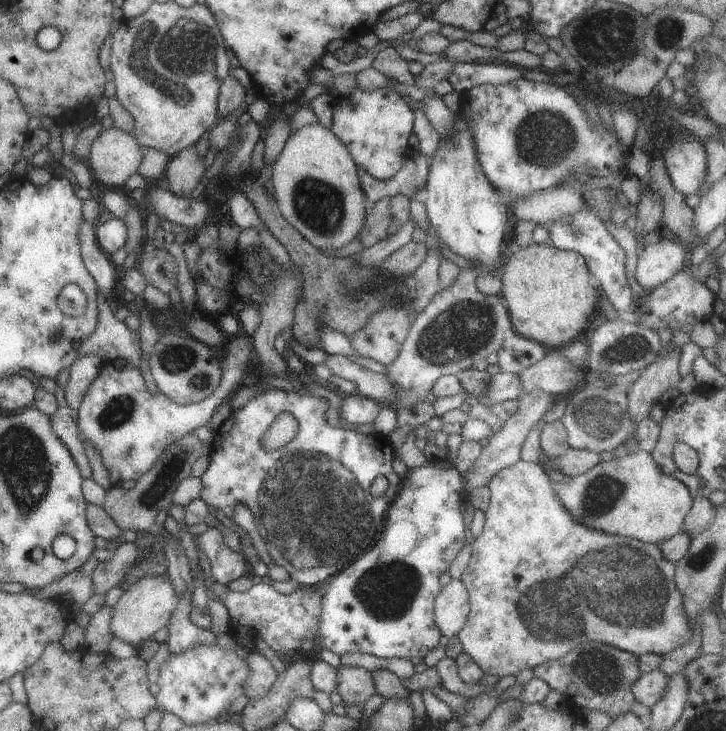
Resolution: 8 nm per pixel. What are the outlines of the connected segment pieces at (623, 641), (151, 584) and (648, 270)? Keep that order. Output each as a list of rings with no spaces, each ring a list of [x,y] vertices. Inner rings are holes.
[[[518,461],[497,472],[487,484],[491,492],[488,508],[485,510],[485,524],[482,534],[475,538],[471,544],[471,558],[460,580],[464,583],[469,594],[469,613],[464,626],[457,632],[463,652],[484,671],[484,674],[492,674],[501,679],[505,676],[516,676],[524,669],[533,669],[539,664],[554,661],[574,650],[582,642],[598,642],[608,644],[618,650],[626,650],[634,656],[643,654],[664,655],[672,650],[677,650],[694,638],[693,623],[686,614],[682,594],[675,583],[676,565],[664,560],[660,545],[644,543],[630,538],[600,532],[594,528],[588,528],[572,518],[572,514],[562,506],[554,492],[553,480],[543,470],[540,464],[530,461]]]
[[[168,575],[140,578],[136,584],[132,584],[122,593],[120,600],[113,606],[114,614],[110,620],[112,636],[126,644],[139,646],[144,640],[152,637],[157,630],[167,626],[178,600],[180,596],[176,594],[172,582],[168,580]]]
[[[663,238],[650,240],[638,252],[635,277],[646,292],[660,286],[689,265],[690,250],[684,243],[676,243]]]

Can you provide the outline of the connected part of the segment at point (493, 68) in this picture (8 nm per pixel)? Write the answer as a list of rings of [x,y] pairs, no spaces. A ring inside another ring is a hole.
[[[456,62],[454,70],[448,74],[452,88],[461,93],[479,84],[504,84],[519,79],[524,68],[514,64],[475,64]]]

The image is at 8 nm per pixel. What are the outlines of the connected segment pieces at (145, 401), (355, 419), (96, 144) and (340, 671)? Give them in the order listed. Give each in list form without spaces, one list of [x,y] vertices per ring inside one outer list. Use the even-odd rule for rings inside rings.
[[[239,332],[236,336],[229,337],[228,340],[225,344],[224,357],[221,358],[223,375],[220,378],[220,386],[206,400],[196,404],[180,406],[160,391],[157,391],[156,394],[150,392],[142,377],[142,372],[132,362],[121,358],[114,361],[105,361],[100,372],[98,372],[98,376],[96,376],[96,380],[88,386],[88,390],[86,390],[86,394],[80,402],[77,410],[77,425],[81,436],[84,436],[84,440],[88,440],[102,458],[102,464],[108,470],[108,478],[110,478],[112,487],[120,486],[120,483],[124,480],[137,481],[142,474],[148,472],[156,464],[156,460],[160,460],[162,452],[170,444],[174,444],[177,437],[192,433],[192,430],[196,430],[199,426],[208,425],[218,406],[233,392],[232,388],[237,387],[244,376],[249,376],[249,361],[254,352],[251,336]]]
[[[359,393],[344,394],[343,398],[343,405],[339,412],[339,418],[343,424],[370,424],[380,414],[380,408],[385,406],[385,404]]]
[[[114,126],[96,136],[85,159],[95,181],[106,186],[125,184],[132,174],[137,173],[141,160],[142,150],[134,133]]]
[[[336,665],[336,684],[335,692],[338,692],[342,697],[343,704],[347,706],[357,706],[362,709],[362,706],[366,701],[376,693],[375,682],[373,680],[372,673],[364,668],[358,668],[356,666],[342,666]]]

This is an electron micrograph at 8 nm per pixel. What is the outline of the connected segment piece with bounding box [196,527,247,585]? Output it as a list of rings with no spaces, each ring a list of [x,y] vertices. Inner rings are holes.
[[[209,527],[196,538],[196,542],[202,554],[208,558],[210,574],[217,582],[227,585],[244,576],[247,558],[242,551],[230,549],[218,529]]]

